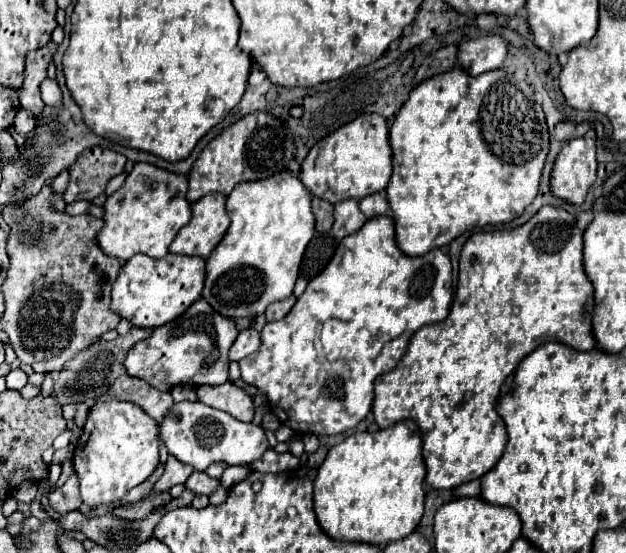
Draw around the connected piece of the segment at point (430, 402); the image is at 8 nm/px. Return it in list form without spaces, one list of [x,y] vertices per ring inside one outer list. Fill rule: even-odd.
[[[543,206],[539,208],[539,212],[525,222],[523,226],[517,226],[513,230],[495,230],[495,232],[475,232],[463,246],[461,258],[459,258],[459,282],[457,282],[457,296],[451,304],[449,316],[443,322],[437,322],[433,326],[425,326],[421,330],[417,330],[411,336],[409,348],[405,352],[405,356],[399,360],[397,368],[393,368],[393,372],[385,372],[375,380],[375,400],[373,400],[373,418],[375,424],[379,428],[389,428],[397,422],[403,420],[413,420],[419,428],[419,436],[423,440],[421,448],[423,448],[423,460],[427,466],[427,476],[425,482],[435,488],[435,490],[451,490],[457,488],[465,482],[477,480],[483,474],[487,474],[499,460],[499,456],[505,450],[505,442],[507,442],[507,432],[505,432],[505,424],[501,420],[501,416],[495,410],[495,402],[499,396],[499,388],[505,382],[505,378],[519,366],[519,362],[531,354],[537,346],[545,344],[545,342],[561,342],[571,346],[573,350],[593,350],[595,348],[595,338],[591,332],[591,310],[593,310],[593,286],[583,270],[583,232],[577,228],[575,218],[561,210],[561,208],[553,208],[553,206]],[[465,392],[471,392],[471,398],[465,402]]]

